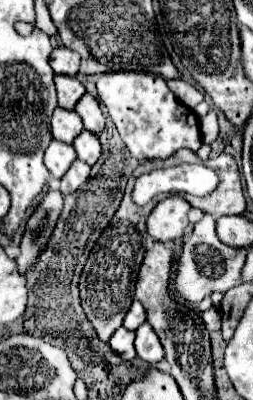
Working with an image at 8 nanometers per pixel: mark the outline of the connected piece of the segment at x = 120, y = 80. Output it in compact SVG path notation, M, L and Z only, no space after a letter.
M108 72L100 76L96 88L120 132L120 138L134 158L166 160L180 148L198 150L202 146L198 116L172 94L162 76L144 72Z

